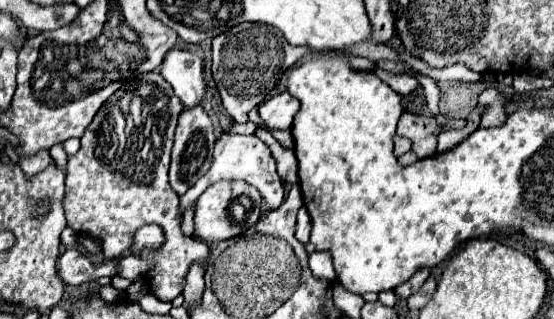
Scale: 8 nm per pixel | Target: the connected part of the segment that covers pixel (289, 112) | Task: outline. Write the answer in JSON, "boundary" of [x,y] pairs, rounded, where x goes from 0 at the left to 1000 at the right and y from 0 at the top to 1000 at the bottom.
{"boundary":[[[518,285],[504,292],[489,310],[482,310],[468,335],[471,373],[489,398],[489,404],[525,404],[529,367],[540,348],[540,317],[525,304]]]}

